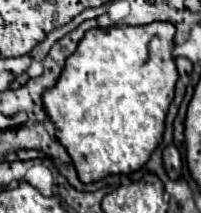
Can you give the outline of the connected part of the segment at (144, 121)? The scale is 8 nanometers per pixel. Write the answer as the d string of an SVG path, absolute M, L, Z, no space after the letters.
M162 21L140 27L120 25L108 29L90 29L78 43L76 51L66 59L56 85L44 91L44 111L54 123L56 139L68 151L82 183L92 183L114 173L128 175L142 169L150 159L150 153L162 141L164 117L174 97L174 85L178 79L172 59L174 31L176 29L172 25Z

